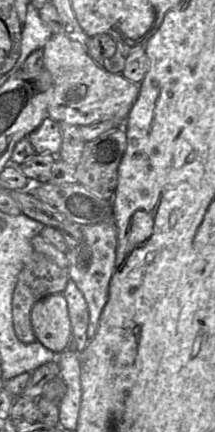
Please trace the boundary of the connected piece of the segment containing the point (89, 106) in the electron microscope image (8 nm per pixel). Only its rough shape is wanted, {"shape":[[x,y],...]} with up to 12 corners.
{"shape":[[65,33],[43,46],[47,116],[123,127],[138,85]]}

